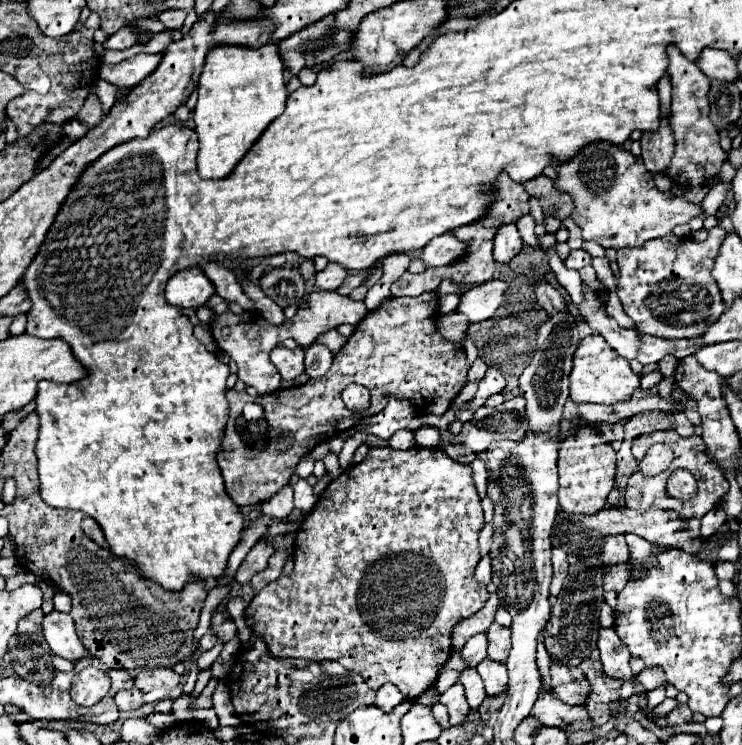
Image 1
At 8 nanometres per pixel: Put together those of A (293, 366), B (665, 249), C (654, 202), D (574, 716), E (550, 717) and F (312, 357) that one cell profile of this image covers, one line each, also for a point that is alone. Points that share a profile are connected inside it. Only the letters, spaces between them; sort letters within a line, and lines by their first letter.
A
B
C
D E
F

